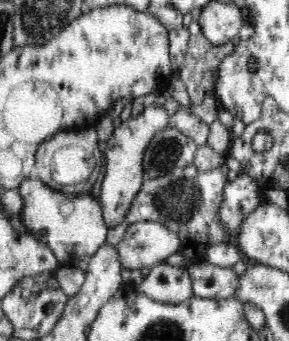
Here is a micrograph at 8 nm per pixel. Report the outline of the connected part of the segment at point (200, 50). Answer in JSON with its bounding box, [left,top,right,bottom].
[178,20,228,104]

